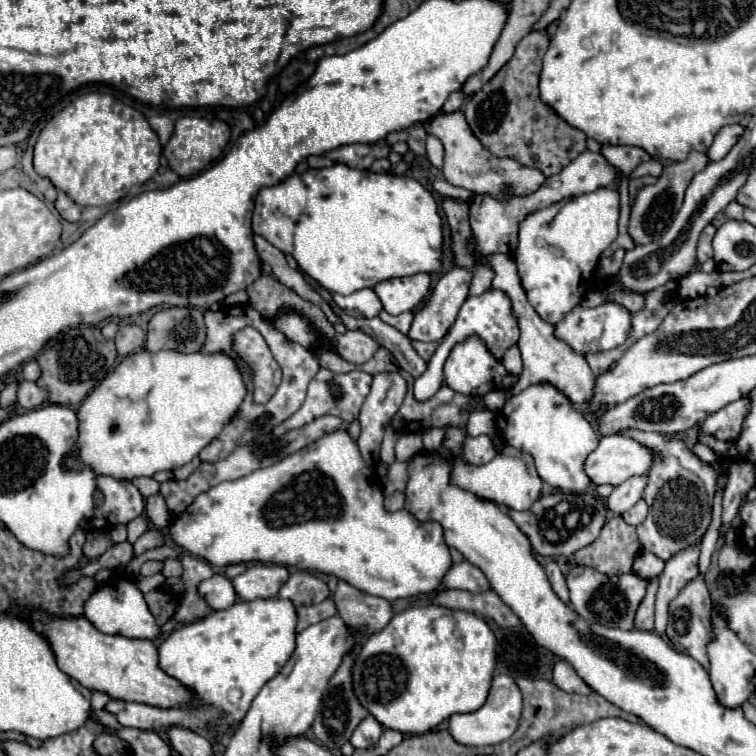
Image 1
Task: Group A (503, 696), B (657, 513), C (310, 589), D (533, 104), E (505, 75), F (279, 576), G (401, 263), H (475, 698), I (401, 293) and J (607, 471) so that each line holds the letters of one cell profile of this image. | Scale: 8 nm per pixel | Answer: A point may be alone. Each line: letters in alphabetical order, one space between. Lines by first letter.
A
B
C
D E
F
G
H
I
J

